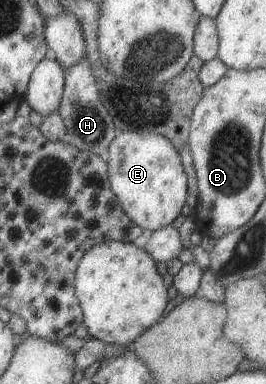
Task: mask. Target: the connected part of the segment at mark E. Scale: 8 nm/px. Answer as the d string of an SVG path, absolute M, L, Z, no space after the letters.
M118 131L106 151L108 183L124 215L145 232L170 226L187 197L187 177L174 145L158 133Z

